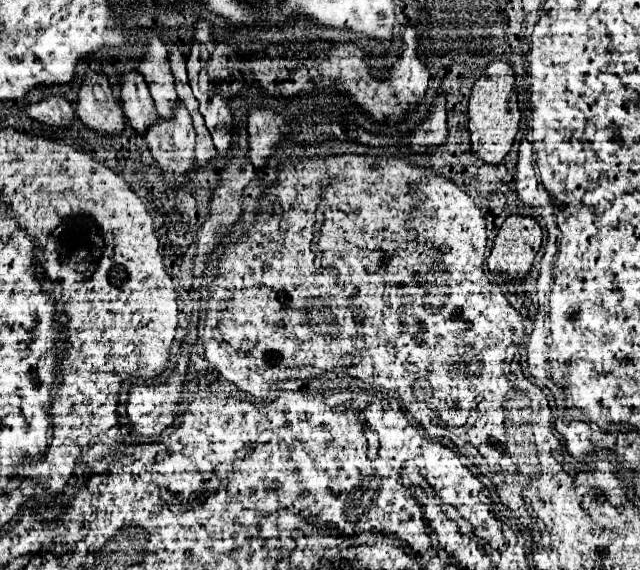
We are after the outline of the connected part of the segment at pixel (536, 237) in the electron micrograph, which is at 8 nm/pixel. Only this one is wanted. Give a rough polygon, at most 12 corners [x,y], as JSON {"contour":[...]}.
{"contour":[[510,214],[488,268],[526,274],[542,232],[532,216]]}

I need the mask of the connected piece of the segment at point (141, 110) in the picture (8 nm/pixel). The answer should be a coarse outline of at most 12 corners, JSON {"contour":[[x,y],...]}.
{"contour":[[138,72],[120,74],[122,110],[140,134],[158,120]]}

